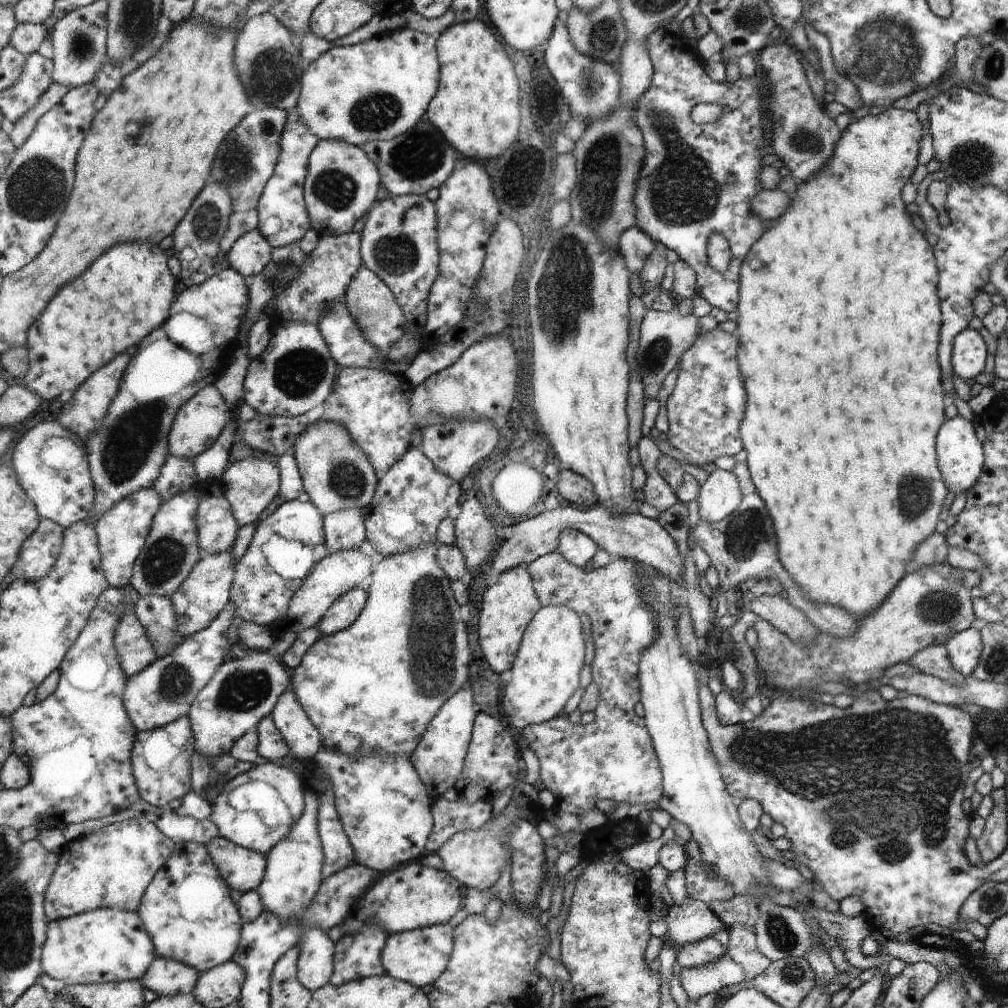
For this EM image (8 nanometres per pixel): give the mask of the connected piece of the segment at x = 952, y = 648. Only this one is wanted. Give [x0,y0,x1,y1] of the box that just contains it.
[944,628,982,677]

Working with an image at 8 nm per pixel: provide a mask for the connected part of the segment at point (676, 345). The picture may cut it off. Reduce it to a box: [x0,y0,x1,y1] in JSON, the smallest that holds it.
[635,309,698,401]

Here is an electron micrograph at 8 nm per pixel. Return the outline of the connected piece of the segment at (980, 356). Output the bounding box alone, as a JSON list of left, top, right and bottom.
[951,329,986,380]

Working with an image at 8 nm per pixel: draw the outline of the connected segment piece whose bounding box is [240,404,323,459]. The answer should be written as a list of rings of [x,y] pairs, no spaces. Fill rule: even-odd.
[[[242,404],[242,420],[246,426],[244,438],[249,448],[257,448],[263,453],[272,454],[273,458],[279,458],[285,452],[294,452],[297,438],[310,425],[318,422],[323,413],[322,406],[314,407],[304,415],[297,417],[270,417],[257,413],[247,404]]]

